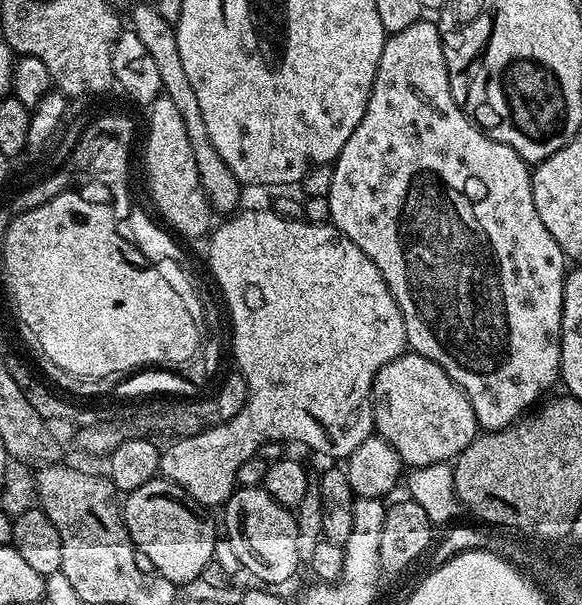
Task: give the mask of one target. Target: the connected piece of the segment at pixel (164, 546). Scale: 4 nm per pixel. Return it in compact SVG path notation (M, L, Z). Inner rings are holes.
M157 478L146 482L146 486L138 486L138 490L127 493L122 500L124 525L128 527L128 533L136 551L146 554L150 562L154 562L157 573L166 577L170 582L178 586L184 586L191 580L199 581L204 575L206 566L213 560L215 554L215 542L218 537L218 528L211 524L203 516L201 505L191 500L186 493L172 480Z

